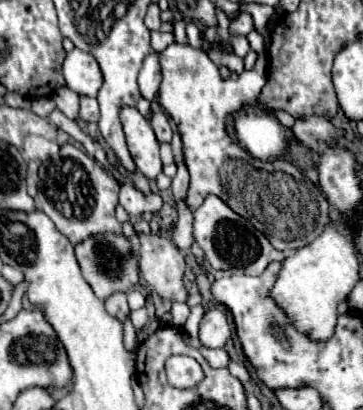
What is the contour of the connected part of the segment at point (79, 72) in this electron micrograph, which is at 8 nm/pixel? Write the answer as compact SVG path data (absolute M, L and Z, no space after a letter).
M73 48L65 56L63 78L69 90L77 92L79 96L91 96L91 98L97 96L103 84L103 76L97 60L79 48Z

